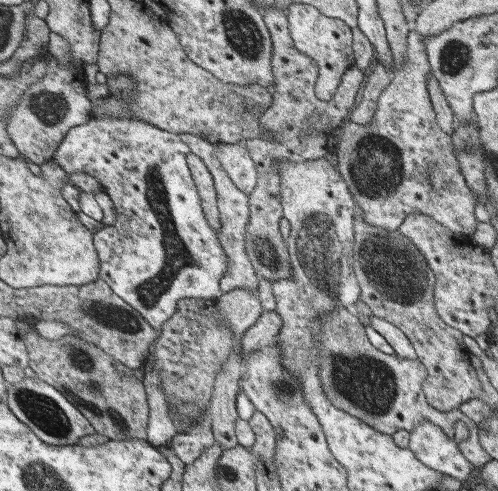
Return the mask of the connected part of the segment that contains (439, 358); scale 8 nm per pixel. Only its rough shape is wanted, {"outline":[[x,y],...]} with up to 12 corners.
{"outline":[[355,212],[359,298],[396,326],[447,412],[482,388],[435,277],[398,230]]}

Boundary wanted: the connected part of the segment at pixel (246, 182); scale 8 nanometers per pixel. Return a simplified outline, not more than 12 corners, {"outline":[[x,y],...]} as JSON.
{"outline":[[214,143],[218,159],[247,195],[260,182],[246,144]]}

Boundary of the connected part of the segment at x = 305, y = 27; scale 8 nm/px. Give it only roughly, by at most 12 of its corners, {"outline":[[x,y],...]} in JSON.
{"outline":[[295,2],[295,48],[319,66],[315,96],[331,100],[353,66],[352,27]]}

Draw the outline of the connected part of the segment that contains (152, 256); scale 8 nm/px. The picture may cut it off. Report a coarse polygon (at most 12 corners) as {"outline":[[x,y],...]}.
{"outline":[[93,117],[53,158],[118,210],[100,278],[159,332],[227,254],[179,134]]}

